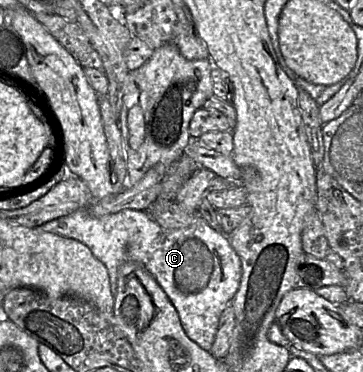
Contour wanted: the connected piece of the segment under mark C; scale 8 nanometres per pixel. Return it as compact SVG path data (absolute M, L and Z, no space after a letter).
M84 207L35 229L85 244L106 266L113 293L117 289L120 267L130 261L141 264L176 308L187 336L210 352L221 314L232 303L240 286L242 264L228 236L213 229L201 216L188 227L164 229L146 210L124 209L98 217Z

